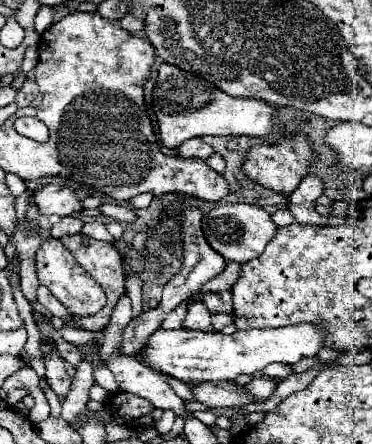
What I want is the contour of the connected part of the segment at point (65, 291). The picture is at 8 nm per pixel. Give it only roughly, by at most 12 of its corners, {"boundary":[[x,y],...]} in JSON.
{"boundary":[[56,238],[36,252],[36,272],[72,314],[106,304],[104,290]]}

